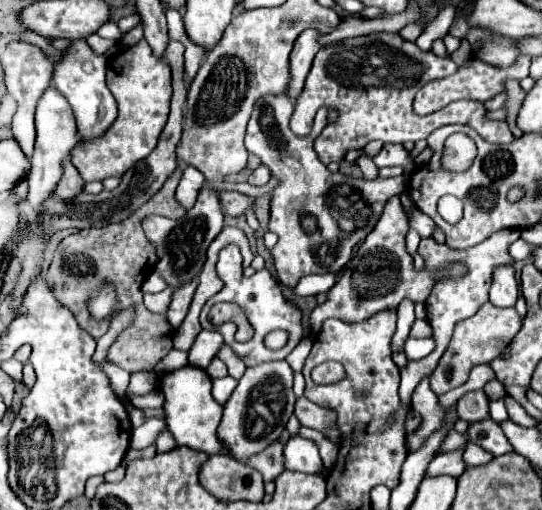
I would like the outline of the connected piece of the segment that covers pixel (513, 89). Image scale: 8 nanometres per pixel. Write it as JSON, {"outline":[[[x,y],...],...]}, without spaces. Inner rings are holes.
{"outline":[[[508,79],[505,82],[504,89],[508,91],[508,104],[504,105],[507,112],[506,122],[510,125],[512,133],[516,137],[520,137],[522,135],[522,129],[516,127],[516,117],[518,117],[518,111],[522,107],[522,101],[526,97],[526,91],[520,87],[520,83],[516,79]]]}

